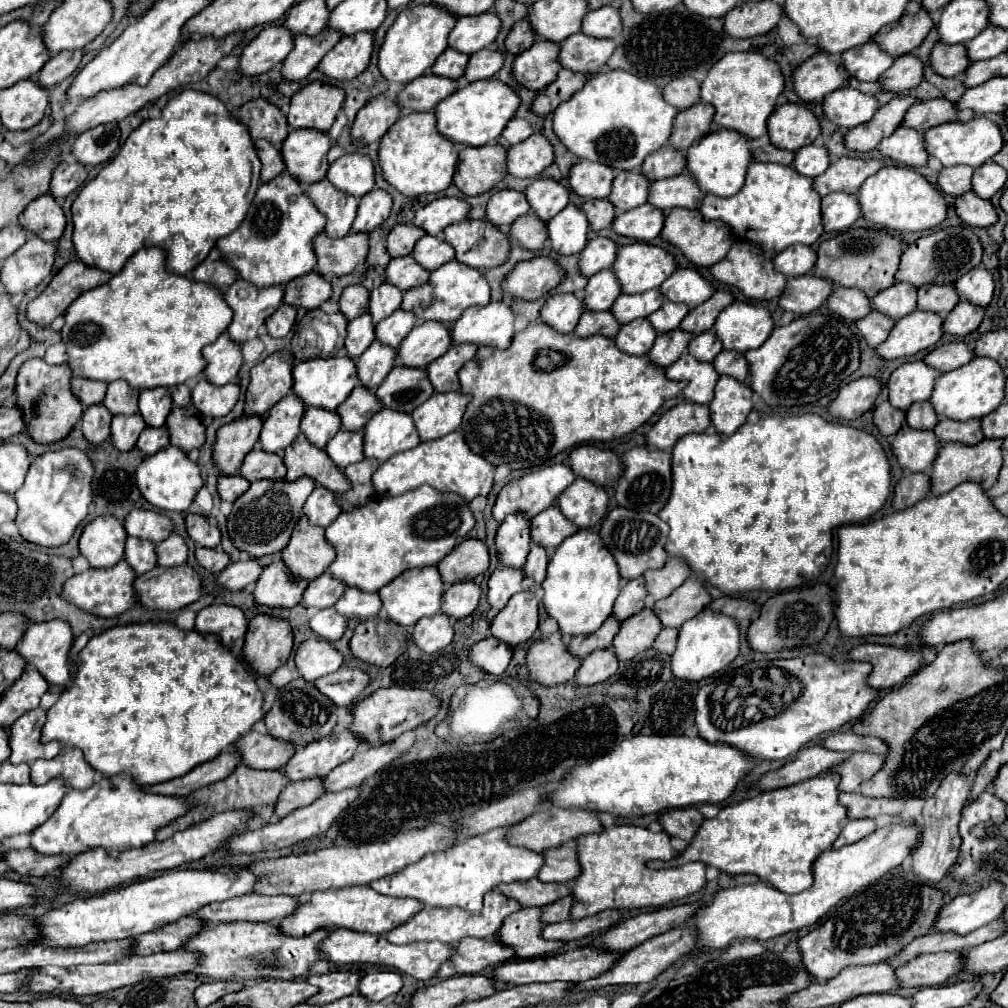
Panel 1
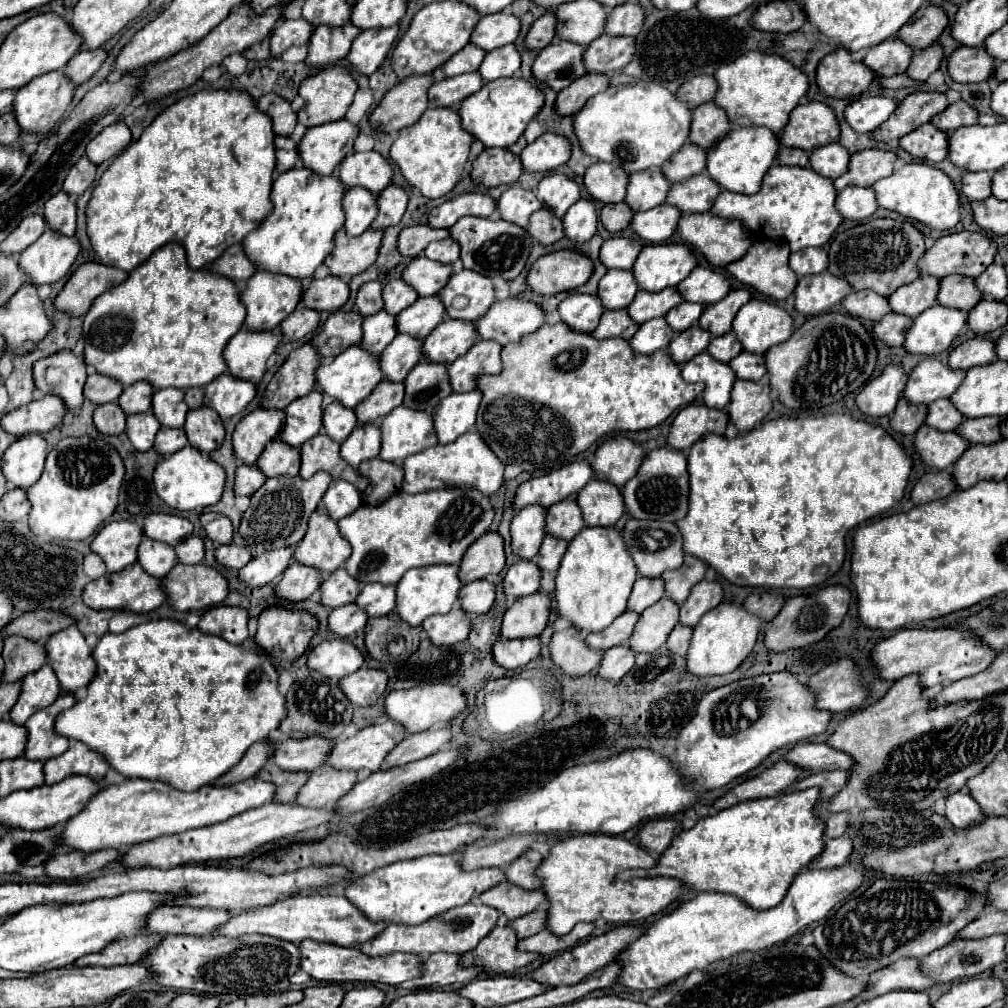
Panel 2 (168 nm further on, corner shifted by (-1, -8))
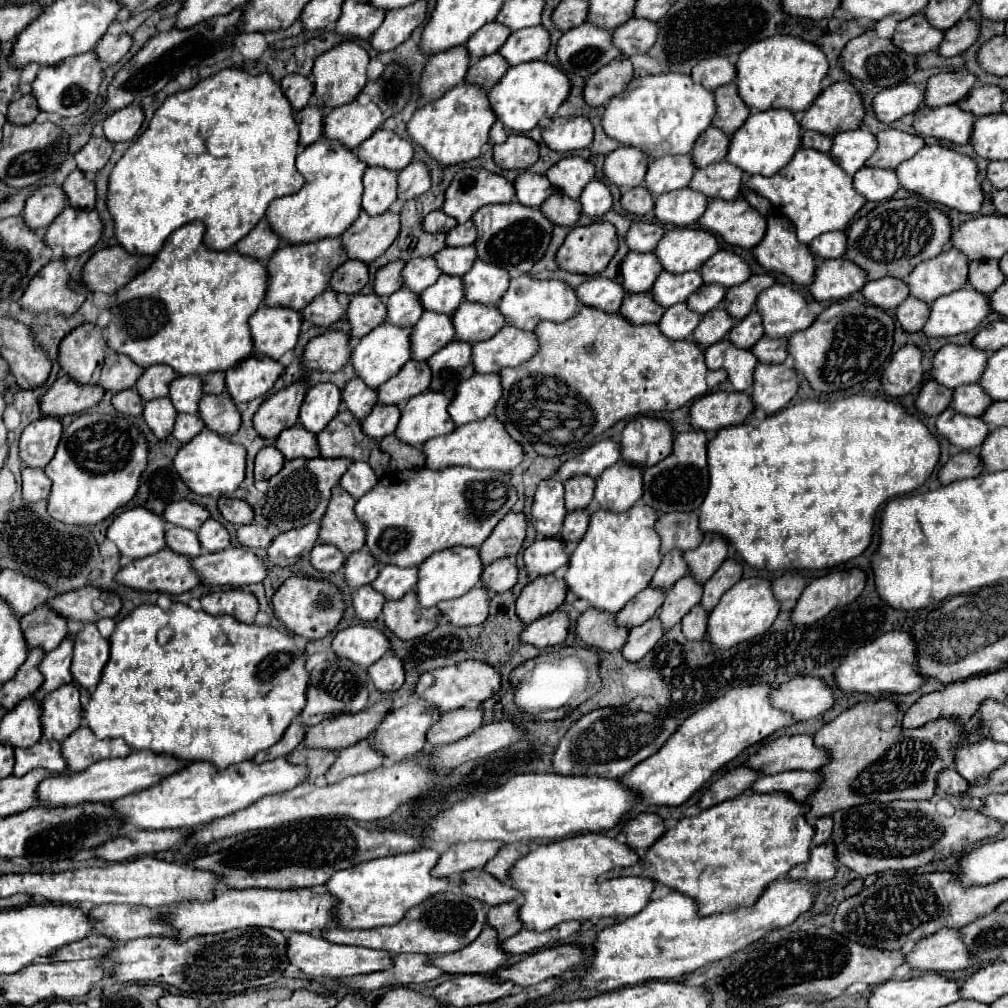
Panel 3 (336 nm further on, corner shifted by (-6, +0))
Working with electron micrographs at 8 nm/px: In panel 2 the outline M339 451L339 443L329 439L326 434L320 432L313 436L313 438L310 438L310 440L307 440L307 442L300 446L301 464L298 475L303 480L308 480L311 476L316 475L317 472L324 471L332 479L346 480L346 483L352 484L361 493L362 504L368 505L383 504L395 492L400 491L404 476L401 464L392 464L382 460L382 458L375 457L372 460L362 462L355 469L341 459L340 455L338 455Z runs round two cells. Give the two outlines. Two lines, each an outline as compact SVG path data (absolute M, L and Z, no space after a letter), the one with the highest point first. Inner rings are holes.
M320 432L300 446L300 470L298 475L303 480L308 480L319 471L324 471L332 479L346 480L353 485L359 493L364 492L369 486L369 479L358 475L355 468L345 463L338 455L339 443L328 438Z
M375 457L359 464L358 475L369 479L369 486L361 493L362 504L380 505L400 491L403 480L401 464L392 464Z

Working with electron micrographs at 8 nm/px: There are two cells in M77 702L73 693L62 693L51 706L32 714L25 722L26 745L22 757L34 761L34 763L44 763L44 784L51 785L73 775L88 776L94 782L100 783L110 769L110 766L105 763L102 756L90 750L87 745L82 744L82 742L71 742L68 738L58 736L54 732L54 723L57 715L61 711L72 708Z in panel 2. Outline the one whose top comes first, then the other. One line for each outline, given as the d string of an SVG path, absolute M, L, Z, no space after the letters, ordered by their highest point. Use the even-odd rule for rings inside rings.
M62 693L51 706L32 714L25 722L26 745L22 757L34 763L45 763L64 754L71 741L54 732L54 723L61 711L72 708L77 702L73 693Z
M72 741L64 754L45 761L44 784L51 785L73 775L88 776L100 783L109 769L101 755L82 742Z

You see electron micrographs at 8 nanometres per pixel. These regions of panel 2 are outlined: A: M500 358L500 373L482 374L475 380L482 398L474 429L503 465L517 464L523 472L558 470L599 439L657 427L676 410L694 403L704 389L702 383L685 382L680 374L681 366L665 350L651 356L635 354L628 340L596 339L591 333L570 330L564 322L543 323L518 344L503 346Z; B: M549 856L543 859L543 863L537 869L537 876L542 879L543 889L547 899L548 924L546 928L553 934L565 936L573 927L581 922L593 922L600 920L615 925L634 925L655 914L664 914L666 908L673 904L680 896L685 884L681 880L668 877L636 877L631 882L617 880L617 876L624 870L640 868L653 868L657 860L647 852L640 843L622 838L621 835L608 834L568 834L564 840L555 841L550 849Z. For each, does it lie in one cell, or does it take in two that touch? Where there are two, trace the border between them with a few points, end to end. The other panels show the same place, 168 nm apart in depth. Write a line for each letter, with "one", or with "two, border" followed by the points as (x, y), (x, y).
A: one
B: one

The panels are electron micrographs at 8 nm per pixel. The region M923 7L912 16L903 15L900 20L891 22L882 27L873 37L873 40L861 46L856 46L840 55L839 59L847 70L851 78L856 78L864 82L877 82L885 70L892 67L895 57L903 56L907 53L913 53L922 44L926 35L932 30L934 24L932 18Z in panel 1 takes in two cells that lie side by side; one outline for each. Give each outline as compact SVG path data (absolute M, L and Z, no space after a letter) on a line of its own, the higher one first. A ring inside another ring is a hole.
M922 7L917 14L903 15L900 20L882 27L873 40L890 56L900 57L913 53L934 27L929 14Z
M874 40L846 50L839 57L848 75L864 82L879 81L895 62L895 57L887 55Z

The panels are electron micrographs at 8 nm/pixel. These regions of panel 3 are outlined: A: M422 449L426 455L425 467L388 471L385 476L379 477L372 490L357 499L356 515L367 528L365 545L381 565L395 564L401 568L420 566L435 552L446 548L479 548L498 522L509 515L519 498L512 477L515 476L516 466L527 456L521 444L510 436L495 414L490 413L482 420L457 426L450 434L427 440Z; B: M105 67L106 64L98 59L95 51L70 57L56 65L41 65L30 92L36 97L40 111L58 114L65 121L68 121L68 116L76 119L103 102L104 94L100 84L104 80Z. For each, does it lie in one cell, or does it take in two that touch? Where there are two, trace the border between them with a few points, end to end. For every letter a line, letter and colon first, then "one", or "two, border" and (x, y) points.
A: two, border (425, 467), (441, 469), (451, 465), (466, 465), (476, 469), (497, 468), (513, 471)
B: one

